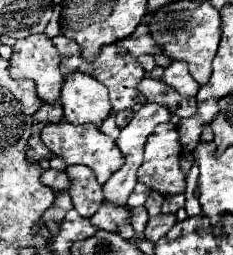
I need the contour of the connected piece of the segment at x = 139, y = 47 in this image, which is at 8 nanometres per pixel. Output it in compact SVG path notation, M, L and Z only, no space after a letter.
M144 22L134 30L134 34L130 34L130 36L124 38L124 40L120 40L118 46L126 46L128 52L130 52L134 58L138 58L138 56L142 56L142 54L164 54L162 48L152 40L150 28L148 28L148 24L144 24Z

